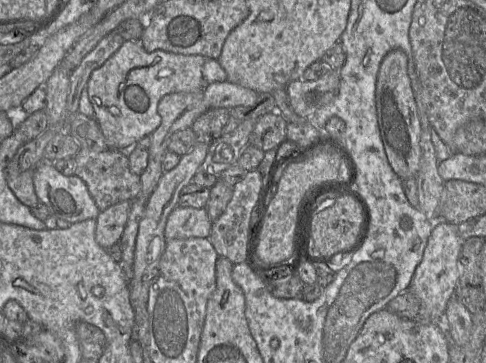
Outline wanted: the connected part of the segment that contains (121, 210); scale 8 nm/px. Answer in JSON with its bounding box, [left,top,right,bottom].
[95,201,131,248]

